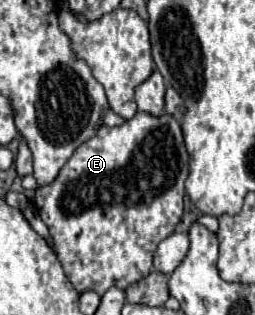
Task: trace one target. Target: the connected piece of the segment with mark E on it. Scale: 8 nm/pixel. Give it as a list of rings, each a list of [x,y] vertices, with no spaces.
[[[138,112],[122,126],[100,126],[94,138],[76,148],[52,184],[36,188],[34,206],[52,234],[64,274],[80,294],[92,290],[102,296],[112,286],[128,288],[150,274],[156,246],[174,232],[182,218],[186,178],[188,152],[184,150],[180,124],[170,114],[154,118]]]

